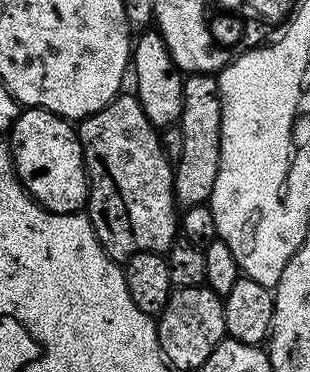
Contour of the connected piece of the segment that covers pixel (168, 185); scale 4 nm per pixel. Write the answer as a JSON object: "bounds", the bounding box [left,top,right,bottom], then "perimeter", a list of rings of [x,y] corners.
{"bounds":[76,93,179,261],"perimeter":[[[122,93],[112,99],[103,109],[99,109],[99,113],[91,113],[87,118],[80,120],[76,124],[76,133],[82,145],[82,153],[85,155],[85,169],[88,175],[89,193],[87,214],[93,232],[97,235],[97,240],[101,242],[101,248],[105,250],[110,259],[124,261],[130,259],[135,253],[143,253],[144,251],[155,251],[158,253],[168,252],[172,243],[177,242],[179,238],[179,204],[177,198],[173,195],[173,168],[174,164],[171,159],[165,156],[165,147],[161,144],[158,128],[153,126],[151,121],[147,121],[147,113],[143,113],[143,105],[139,105],[136,94]]]}

